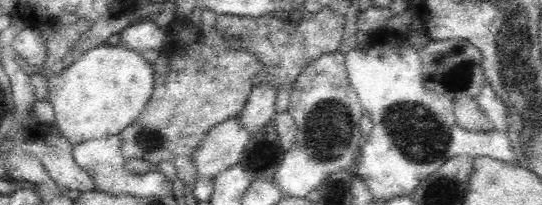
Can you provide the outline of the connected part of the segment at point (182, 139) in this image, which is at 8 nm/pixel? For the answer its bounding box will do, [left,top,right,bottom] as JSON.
[117,20,261,188]

